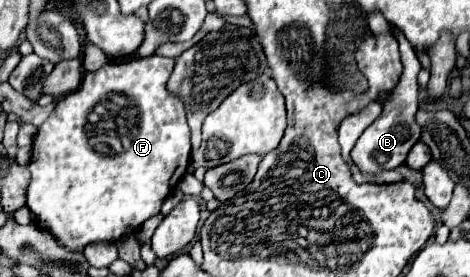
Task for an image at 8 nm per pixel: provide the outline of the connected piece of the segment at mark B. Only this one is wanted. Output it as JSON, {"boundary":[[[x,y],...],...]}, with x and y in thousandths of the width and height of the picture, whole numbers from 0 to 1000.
{"boundary":[[[836,97],[832,105],[836,126],[849,148],[849,184],[853,184],[853,220],[857,220],[857,278],[845,307],[845,321],[836,329],[836,365],[815,379],[811,415],[772,473],[772,487],[760,502],[747,567],[751,588],[772,617],[772,625],[811,625],[811,617],[828,617],[828,610],[845,610],[849,596],[857,596],[866,552],[874,545],[874,531],[891,509],[896,466],[883,437],[883,408],[891,394],[891,307],[887,307],[887,264],[896,256],[896,227],[874,170],[874,155],[866,148],[866,134]]]}

